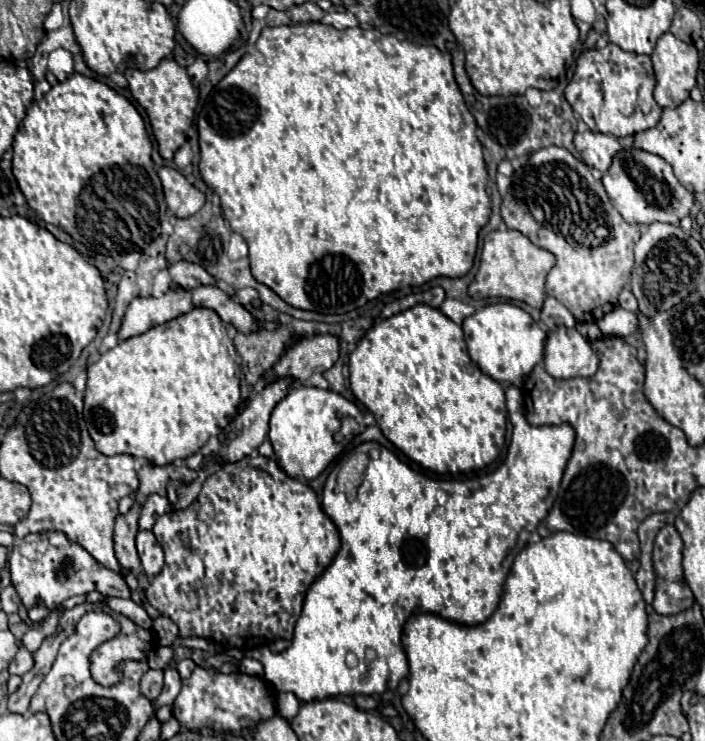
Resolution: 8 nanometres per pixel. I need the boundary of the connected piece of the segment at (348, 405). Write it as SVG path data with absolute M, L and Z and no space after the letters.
M294 387L272 411L270 441L282 469L290 477L310 481L318 477L328 463L338 457L358 433L364 431L364 427L362 411L340 393L318 387Z

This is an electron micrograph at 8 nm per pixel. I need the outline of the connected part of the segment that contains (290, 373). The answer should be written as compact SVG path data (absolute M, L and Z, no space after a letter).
M312 335L296 341L280 361L264 373L264 377L292 377L306 381L312 373L328 371L340 355L340 339L336 335Z

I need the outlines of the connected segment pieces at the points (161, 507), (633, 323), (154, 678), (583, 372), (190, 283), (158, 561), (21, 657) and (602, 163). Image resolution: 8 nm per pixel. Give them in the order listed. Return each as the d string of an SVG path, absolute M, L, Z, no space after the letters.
M150 495L146 499L146 503L142 505L142 513L140 513L140 529L152 529L156 519L162 515L168 515L174 511L174 505L162 497L162 495Z
M614 309L598 321L598 327L608 337L628 337L638 331L638 313Z
M150 669L150 671L144 673L144 677L142 677L142 681L140 681L140 691L142 691L142 695L144 695L146 699L156 701L158 695L162 693L162 687L164 687L162 671Z
M558 327L548 335L544 365L556 379L574 379L592 377L598 371L600 359L596 359L596 351L576 329Z
M178 261L174 265L168 267L174 283L178 283L184 289L194 289L200 285L216 285L216 279L212 279L212 275L208 275L208 271L204 271L204 267L190 263L190 261Z
M138 531L136 549L138 549L140 561L142 561L142 567L144 567L144 573L148 575L148 579L158 575L164 565L164 553L162 553L162 547L158 545L158 541L154 539L154 533Z
M20 647L18 655L10 663L8 671L10 671L10 675L26 675L32 667L34 667L34 655L30 651L26 651L24 647Z
M576 133L574 137L576 151L580 153L582 161L588 167L596 167L598 171L608 171L612 165L612 159L622 151L622 145L618 143L616 137L604 135L604 133Z

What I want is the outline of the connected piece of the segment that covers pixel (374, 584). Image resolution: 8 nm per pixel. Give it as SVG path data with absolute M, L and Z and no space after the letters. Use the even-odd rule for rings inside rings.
M510 385L506 389L506 403L514 425L508 455L504 465L484 479L438 481L412 471L394 453L380 447L380 457L370 459L352 501L348 501L344 493L326 493L324 489L322 509L336 523L342 547L334 561L308 587L292 645L280 653L270 651L268 647L256 647L248 653L248 657L254 657L264 665L264 677L276 691L290 691L300 701L394 691L408 677L408 659L402 649L402 627L412 617L412 611L414 615L440 615L462 625L480 625L496 611L504 579L522 545L522 531L532 533L548 515L574 445L574 429L566 423L558 427L532 427L526 423L524 401L518 387ZM368 647L376 651L376 659L368 669L368 681L360 683L360 675L366 673L364 651ZM348 651L356 653L360 661L354 669L344 663Z

